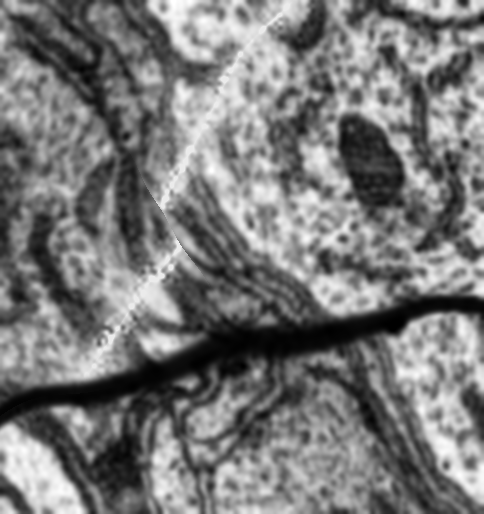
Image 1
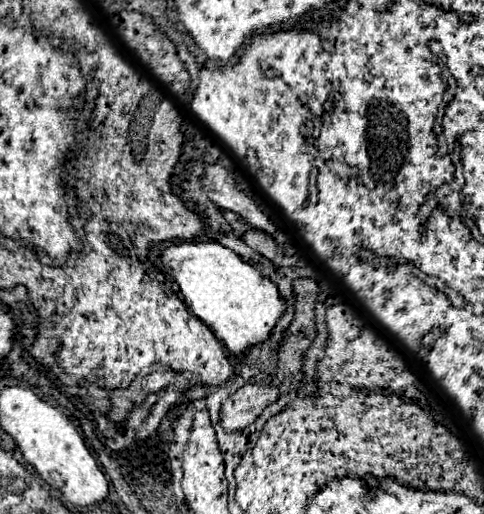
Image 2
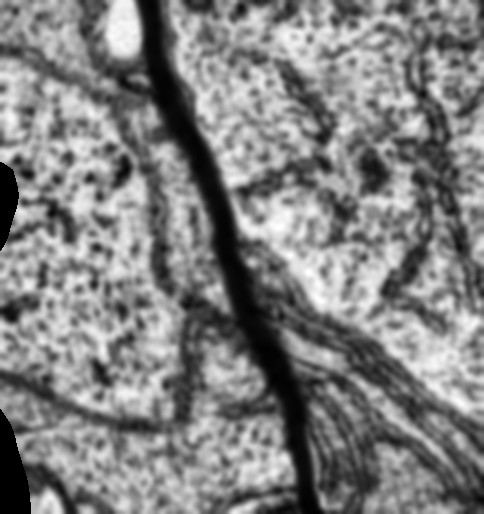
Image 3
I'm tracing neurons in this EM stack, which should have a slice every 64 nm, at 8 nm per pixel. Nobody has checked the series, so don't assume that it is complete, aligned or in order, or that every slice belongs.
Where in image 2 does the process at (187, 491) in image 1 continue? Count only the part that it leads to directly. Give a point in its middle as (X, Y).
(204, 477)

